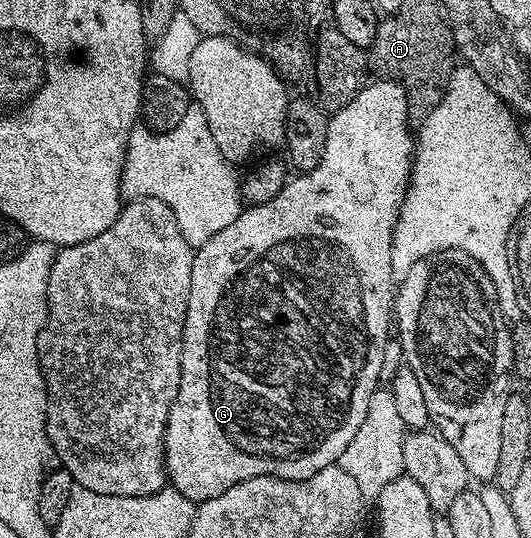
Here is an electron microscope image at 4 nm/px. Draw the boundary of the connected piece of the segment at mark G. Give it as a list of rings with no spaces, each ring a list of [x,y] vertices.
[[[376,79],[376,80],[380,80],[380,81],[376,81],[376,82],[374,82],[374,81],[375,81],[375,80],[373,80],[373,81],[372,81],[372,82],[371,82],[371,83],[368,83],[368,84],[365,84],[365,87],[364,87],[364,89],[363,89],[363,90],[362,90],[362,91],[358,91],[358,95],[354,95],[354,99],[350,99],[350,103],[346,103],[346,107],[342,107],[342,108],[341,108],[341,109],[339,109],[339,111],[338,111],[338,112],[337,112],[337,113],[334,113],[334,114],[331,114],[331,116],[329,116],[329,119],[328,119],[328,130],[327,130],[327,131],[326,131],[326,147],[325,147],[325,148],[324,148],[324,150],[323,150],[323,151],[322,151],[322,159],[321,159],[321,160],[320,160],[320,162],[319,162],[319,163],[318,163],[318,164],[316,164],[316,165],[315,165],[315,167],[314,167],[314,168],[313,168],[313,169],[309,169],[309,170],[307,170],[307,171],[304,171],[304,172],[301,172],[301,173],[300,173],[300,174],[299,174],[299,175],[296,175],[296,178],[294,178],[294,179],[293,179],[293,181],[292,181],[292,178],[291,178],[291,179],[288,179],[288,180],[285,180],[285,182],[284,182],[284,186],[283,186],[283,187],[282,187],[282,191],[281,191],[281,192],[280,192],[280,194],[278,194],[278,195],[277,195],[277,196],[276,196],[276,197],[275,197],[275,198],[274,198],[274,199],[270,199],[270,200],[269,200],[269,201],[267,201],[267,202],[266,202],[266,203],[262,203],[262,204],[261,204],[261,205],[254,205],[254,204],[249,204],[249,205],[248,205],[248,206],[247,206],[247,208],[245,208],[245,209],[244,209],[244,210],[243,210],[243,211],[242,211],[242,212],[241,212],[241,213],[240,213],[240,214],[239,214],[239,215],[238,215],[238,219],[234,219],[234,220],[233,220],[233,221],[232,221],[232,222],[231,222],[231,223],[230,223],[230,227],[222,227],[222,231],[218,231],[218,235],[214,235],[214,236],[213,236],[213,237],[212,237],[212,238],[211,238],[211,239],[209,239],[209,240],[208,240],[208,242],[206,242],[206,244],[204,244],[204,245],[201,245],[201,246],[199,246],[199,248],[197,248],[197,249],[196,249],[196,250],[195,250],[195,253],[194,253],[194,256],[193,256],[193,259],[192,259],[192,270],[191,270],[191,271],[190,271],[190,299],[189,299],[189,300],[188,300],[188,306],[187,306],[187,307],[186,307],[186,323],[185,323],[185,324],[184,324],[184,338],[183,338],[183,339],[182,339],[182,375],[181,375],[181,376],[180,376],[180,382],[179,382],[179,383],[178,383],[178,391],[177,391],[177,392],[176,392],[176,398],[175,398],[175,399],[174,399],[174,403],[173,403],[173,404],[172,404],[172,406],[171,406],[171,407],[170,407],[170,415],[169,415],[169,416],[168,416],[168,422],[167,422],[167,423],[166,423],[166,435],[165,435],[165,436],[164,436],[164,471],[165,471],[165,474],[166,474],[166,477],[167,477],[167,480],[168,480],[168,481],[169,481],[169,482],[170,482],[170,485],[171,485],[171,488],[173,488],[173,489],[176,489],[176,490],[177,490],[177,491],[178,491],[178,492],[180,492],[180,493],[181,493],[181,494],[182,494],[182,495],[186,495],[186,499],[190,499],[190,500],[191,500],[191,501],[194,501],[194,502],[197,502],[197,503],[199,503],[199,502],[201,502],[201,501],[209,501],[209,500],[210,500],[210,499],[214,499],[214,495],[222,495],[222,491],[230,491],[230,487],[234,487],[234,486],[235,486],[235,485],[237,485],[237,484],[238,484],[238,483],[242,483],[242,482],[243,482],[243,481],[245,481],[245,480],[246,480],[246,479],[254,479],[254,478],[255,478],[255,477],[281,477],[281,478],[282,478],[282,479],[286,479],[286,480],[287,480],[287,481],[301,481],[301,480],[302,480],[302,479],[310,479],[310,475],[318,475],[318,471],[322,471],[322,467],[330,467],[330,466],[331,466],[331,465],[334,465],[334,464],[337,464],[337,462],[339,462],[339,459],[340,459],[340,456],[341,456],[341,455],[342,455],[342,451],[346,451],[346,447],[350,447],[350,439],[354,439],[354,434],[355,434],[355,433],[356,433],[356,432],[357,432],[357,431],[358,431],[358,427],[362,427],[362,419],[366,419],[366,407],[370,407],[370,395],[371,395],[371,394],[372,394],[372,392],[373,392],[373,391],[375,391],[375,390],[376,390],[376,388],[378,388],[378,386],[379,386],[379,385],[380,385],[380,384],[381,384],[381,381],[380,381],[380,372],[382,372],[382,371],[383,371],[383,369],[384,369],[384,348],[386,348],[386,347],[387,347],[387,345],[388,345],[388,333],[389,333],[389,337],[390,337],[390,322],[391,322],[391,321],[392,321],[392,320],[393,320],[393,317],[394,317],[394,302],[395,302],[395,300],[396,300],[396,290],[397,290],[397,288],[398,288],[398,285],[397,285],[397,282],[396,282],[396,281],[395,281],[395,280],[394,280],[394,278],[393,278],[393,276],[392,276],[392,264],[391,264],[391,263],[390,263],[390,251],[391,251],[391,250],[392,250],[392,240],[393,240],[393,239],[394,239],[394,227],[395,227],[395,226],[396,226],[396,224],[397,224],[397,223],[398,223],[398,219],[399,219],[399,218],[400,218],[400,208],[401,208],[401,207],[402,207],[402,203],[403,203],[403,202],[404,202],[404,196],[405,196],[405,195],[406,195],[406,191],[407,191],[407,190],[408,190],[408,181],[409,181],[409,180],[410,180],[410,179],[411,179],[411,177],[412,177],[412,158],[413,158],[413,156],[414,156],[414,133],[413,133],[413,130],[411,130],[411,131],[410,131],[410,130],[408,130],[408,97],[407,97],[407,95],[406,95],[406,94],[404,94],[404,92],[406,92],[406,89],[405,89],[405,86],[404,86],[404,85],[403,85],[403,84],[401,84],[401,82],[399,82],[399,81],[393,81],[393,80],[391,80],[391,79]]]

